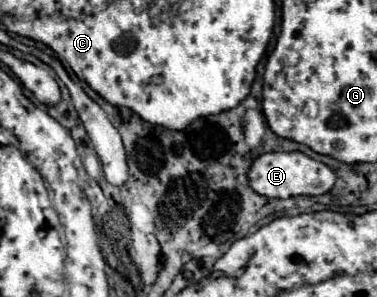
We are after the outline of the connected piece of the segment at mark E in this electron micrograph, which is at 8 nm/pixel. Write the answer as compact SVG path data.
M301 151L263 153L253 161L249 169L249 183L253 185L253 191L265 197L279 197L279 199L289 199L295 195L323 195L333 189L335 181L337 181L337 175L331 167L303 155Z

